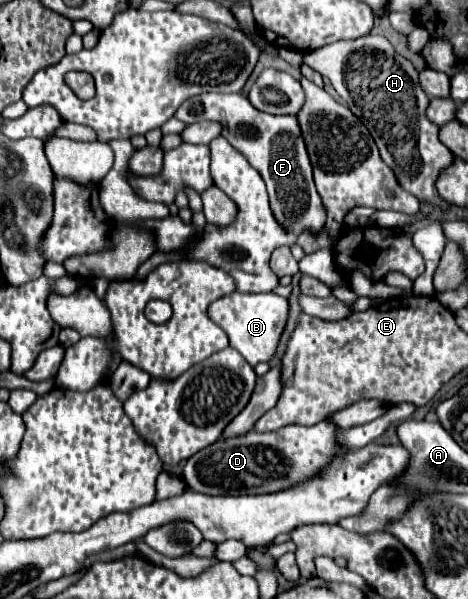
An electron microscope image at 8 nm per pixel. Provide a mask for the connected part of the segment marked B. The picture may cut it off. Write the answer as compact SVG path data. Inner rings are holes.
M232 293L228 297L222 297L214 301L208 309L208 315L220 325L228 339L230 347L238 349L244 359L254 367L258 363L270 361L276 355L280 337L284 333L286 321L288 321L288 299L280 297L276 293Z

